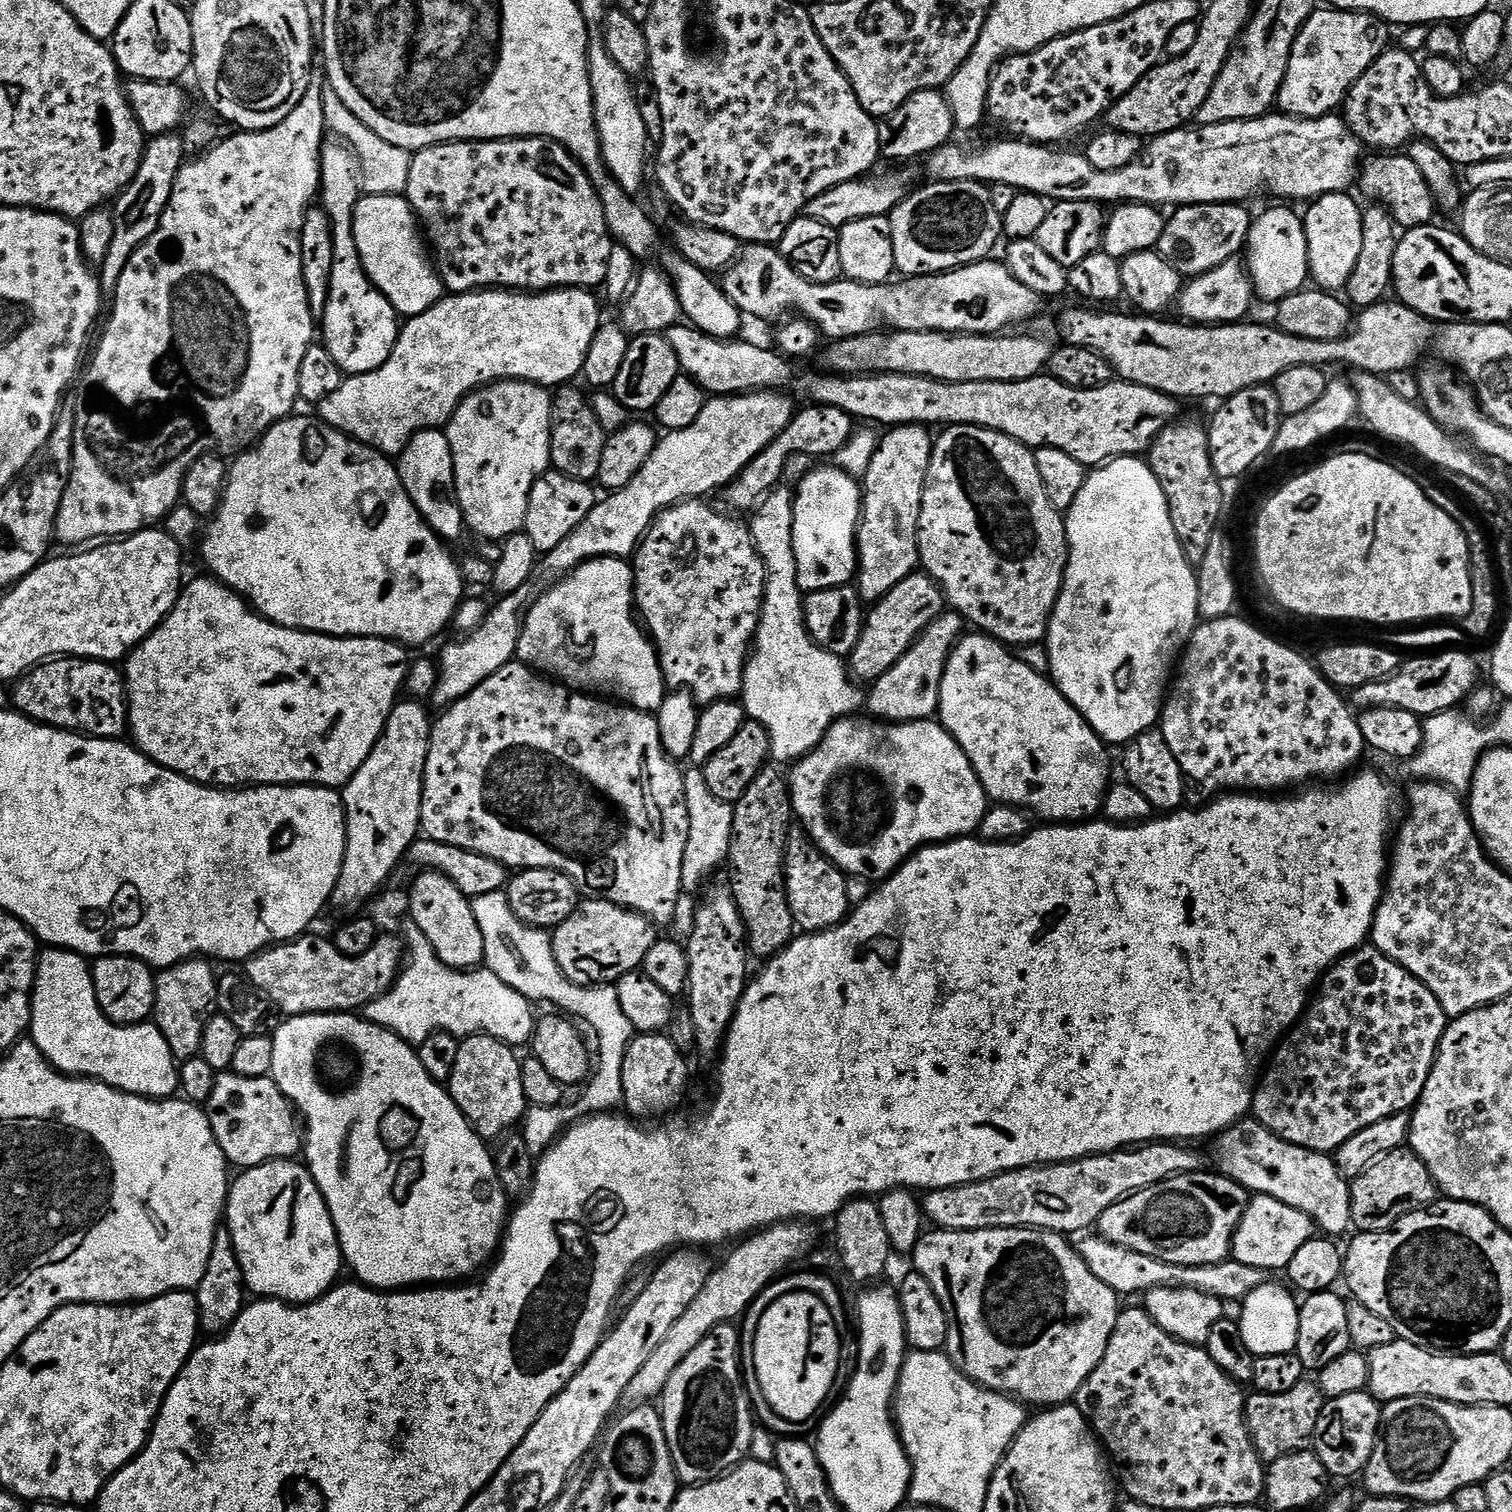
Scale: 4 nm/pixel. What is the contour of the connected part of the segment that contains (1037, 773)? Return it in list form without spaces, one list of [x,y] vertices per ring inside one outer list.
[[[965,634],[956,641],[953,648],[948,665],[944,671],[942,678],[942,686],[940,687],[940,710],[938,713],[939,723],[958,742],[958,746],[962,746],[962,750],[966,754],[966,758],[970,758],[970,766],[974,766],[974,770],[978,774],[978,778],[982,782],[984,792],[987,794],[989,801],[998,804],[1010,804],[1014,808],[1023,808],[1027,810],[1033,817],[1041,816],[1041,821],[1055,822],[1060,826],[1072,826],[1077,822],[1088,822],[1092,815],[1099,813],[1104,806],[1104,795],[1110,787],[1110,779],[1108,780],[1108,752],[1105,741],[1097,736],[1096,731],[1085,722],[1084,716],[1076,707],[1063,696],[1059,688],[1052,683],[1048,676],[1039,676],[1034,670],[1030,670],[1030,666],[1026,666],[1026,662],[1022,662],[1019,655],[1012,656],[1007,647],[995,640],[992,636],[983,634]]]

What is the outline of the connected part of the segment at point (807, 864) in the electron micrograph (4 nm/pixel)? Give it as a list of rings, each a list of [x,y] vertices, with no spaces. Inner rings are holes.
[[[803,828],[791,829],[784,848],[784,885],[793,925],[804,931],[801,933],[827,932],[847,921],[850,915],[848,881],[849,877],[816,849]]]

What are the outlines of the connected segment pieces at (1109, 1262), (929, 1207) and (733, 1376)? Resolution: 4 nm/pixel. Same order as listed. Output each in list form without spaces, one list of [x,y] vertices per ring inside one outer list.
[[[1088,1234],[1081,1240],[1084,1241],[1078,1244],[1078,1251],[1082,1262],[1086,1262],[1086,1266],[1090,1266],[1090,1274],[1094,1274],[1094,1278],[1098,1278],[1098,1282],[1106,1282],[1106,1286],[1110,1286],[1110,1290],[1114,1290],[1117,1296],[1121,1298],[1132,1296],[1135,1292],[1143,1294],[1150,1291],[1151,1288],[1189,1288],[1190,1290],[1198,1290],[1216,1296],[1219,1300],[1244,1301],[1259,1284],[1265,1283],[1266,1280],[1265,1273],[1261,1269],[1254,1266],[1242,1266],[1242,1262],[1231,1258],[1223,1260],[1221,1264],[1178,1266],[1170,1262],[1162,1262],[1158,1258],[1150,1258],[1150,1254],[1138,1254],[1138,1250],[1126,1250],[1126,1246],[1110,1242],[1106,1237],[1099,1234]]]
[[[1149,1142],[1131,1150],[1010,1170],[973,1184],[931,1189],[925,1195],[928,1197],[923,1197],[922,1211],[929,1225],[945,1232],[1038,1228],[1041,1232],[1084,1234],[1091,1229],[1088,1228],[1091,1224],[1092,1227],[1099,1225],[1102,1214],[1119,1200],[1171,1176],[1201,1171],[1199,1154],[1188,1148],[1191,1147],[1180,1142]]]
[[[735,1323],[720,1324],[712,1329],[690,1354],[670,1374],[662,1393],[662,1415],[664,1417],[664,1433],[670,1446],[670,1458],[676,1471],[676,1479],[681,1485],[707,1484],[731,1472],[737,1464],[745,1463],[750,1442],[754,1417],[748,1405],[748,1396],[744,1392],[744,1380],[740,1376],[740,1334]]]

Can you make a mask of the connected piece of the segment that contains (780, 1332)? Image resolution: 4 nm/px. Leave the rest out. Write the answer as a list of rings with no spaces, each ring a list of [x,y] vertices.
[[[791,1292],[782,1298],[772,1301],[768,1309],[762,1314],[762,1318],[758,1320],[758,1330],[754,1338],[754,1366],[758,1370],[758,1382],[762,1386],[762,1394],[766,1394],[766,1402],[769,1409],[774,1413],[777,1412],[784,1420],[789,1420],[792,1424],[800,1424],[803,1420],[808,1420],[820,1407],[824,1404],[824,1399],[832,1396],[832,1387],[834,1386],[834,1378],[838,1374],[838,1362],[840,1361],[840,1340],[838,1338],[838,1330],[834,1326],[834,1318],[830,1318],[830,1310],[826,1306],[823,1298],[814,1292]]]

